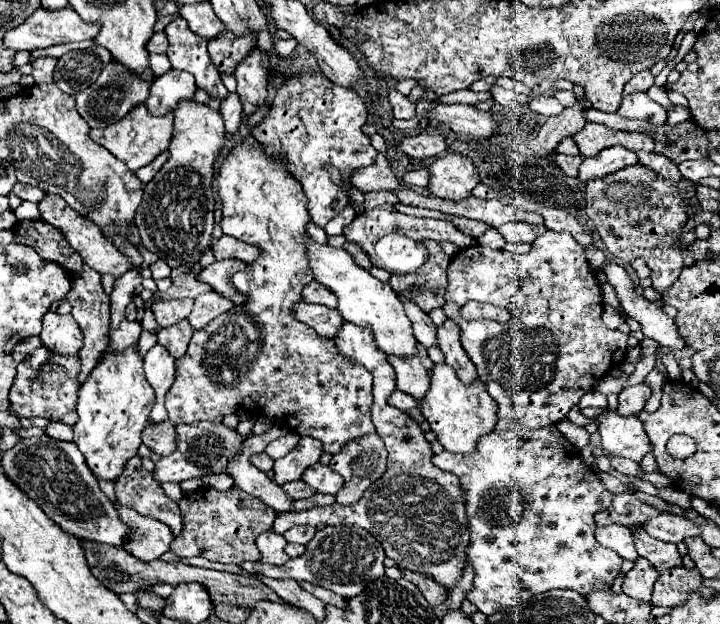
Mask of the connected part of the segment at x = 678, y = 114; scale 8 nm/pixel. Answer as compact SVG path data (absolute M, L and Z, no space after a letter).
M675 106L673 110L669 110L669 124L671 126L677 126L677 124L681 124L681 122L685 122L685 120L689 120L689 112L685 110L685 108L681 108L681 106Z

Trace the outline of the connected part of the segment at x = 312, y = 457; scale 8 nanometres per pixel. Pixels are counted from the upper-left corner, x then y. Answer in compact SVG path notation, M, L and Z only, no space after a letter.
M303 436L297 444L295 450L291 450L287 456L275 460L273 466L273 482L275 484L285 484L285 482L293 482L293 480L301 480L301 474L313 466L315 462L319 462L323 454L323 444L319 444L319 440L313 440L309 436Z

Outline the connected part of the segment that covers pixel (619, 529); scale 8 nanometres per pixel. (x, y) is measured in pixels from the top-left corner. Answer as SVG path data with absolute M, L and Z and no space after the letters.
M611 524L611 526L605 526L601 530L595 532L597 536L597 542L605 548L611 548L615 550L623 560L637 560L639 554L635 550L635 544L633 544L633 534L629 528L625 526L619 526L619 524Z

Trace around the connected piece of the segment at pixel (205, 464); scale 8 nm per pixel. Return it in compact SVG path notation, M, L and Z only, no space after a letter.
M191 422L177 426L177 448L173 454L155 462L153 478L157 482L183 482L187 478L201 478L213 472L225 472L225 466L231 456L241 452L243 438L227 428L225 424L215 422Z

